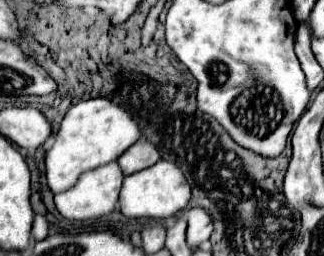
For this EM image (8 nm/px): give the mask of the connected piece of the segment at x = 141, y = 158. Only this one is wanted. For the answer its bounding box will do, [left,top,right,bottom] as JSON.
[117,141,159,175]

